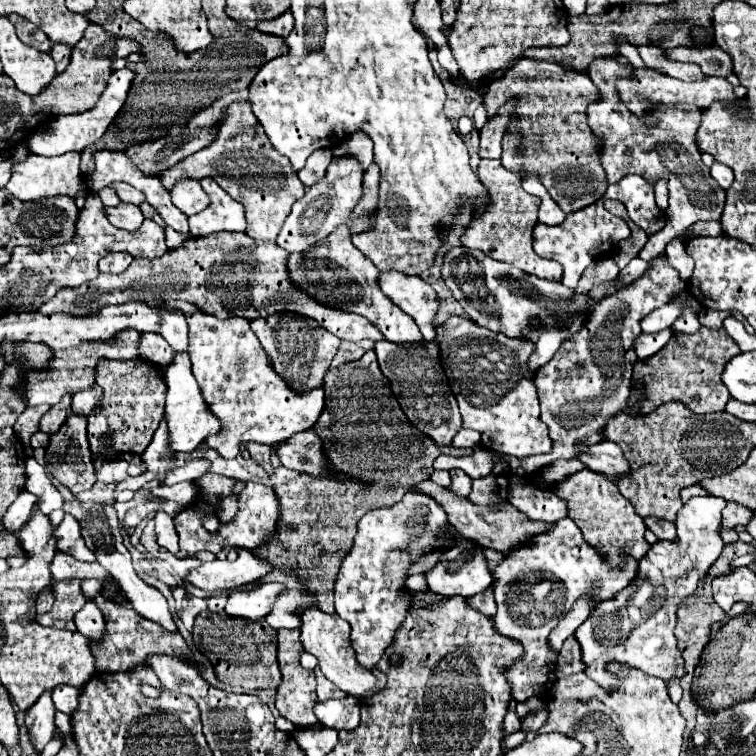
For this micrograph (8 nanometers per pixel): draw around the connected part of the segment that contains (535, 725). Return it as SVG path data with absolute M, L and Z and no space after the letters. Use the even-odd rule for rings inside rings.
M543 708L543 711L539 711L535 714L530 714L525 720L522 720L522 730L526 729L528 732L536 733L537 729L539 729L545 721L547 721L547 708Z

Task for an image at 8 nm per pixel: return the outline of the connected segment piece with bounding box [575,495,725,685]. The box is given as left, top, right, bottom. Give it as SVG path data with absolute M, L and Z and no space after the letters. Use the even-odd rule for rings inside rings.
M713 495L691 497L677 513L677 539L653 543L639 563L637 579L633 579L633 583L625 587L625 591L613 595L613 599L599 603L591 611L589 619L581 623L581 627L577 627L575 639L581 645L581 659L587 665L585 673L591 679L599 681L601 685L613 681L613 675L605 669L611 661L629 663L631 667L641 669L647 675L661 677L665 683L683 677L685 663L673 635L677 619L675 613L683 597L697 589L701 577L721 555L723 539L719 529L723 507L725 499ZM627 623L631 623L631 633L623 633Z

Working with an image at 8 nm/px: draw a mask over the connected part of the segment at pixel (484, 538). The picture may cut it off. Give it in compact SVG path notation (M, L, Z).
M423 481L419 485L413 485L409 491L417 491L417 493L423 493L423 495L433 495L433 499L437 499L437 503L441 503L441 507L447 513L449 523L455 527L457 535L461 535L465 539L471 539L473 543L477 543L481 547L499 551L503 555L509 553L517 543L523 543L529 537L551 529L549 523L529 519L525 513L517 511L511 503L501 503L501 507L481 507L481 505L471 503L469 499L457 499L457 495L453 495L449 489L439 487L433 481Z

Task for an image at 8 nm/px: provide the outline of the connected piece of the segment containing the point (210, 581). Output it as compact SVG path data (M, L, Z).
M239 549L238 554L237 561L233 563L205 563L189 571L185 579L205 593L219 593L225 589L239 589L271 571L271 563L253 555L251 551Z

